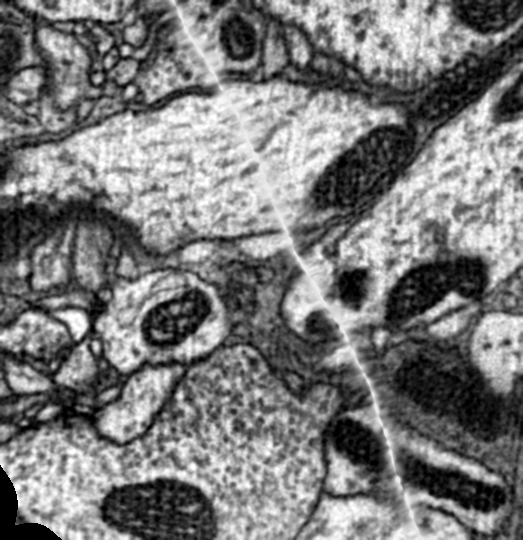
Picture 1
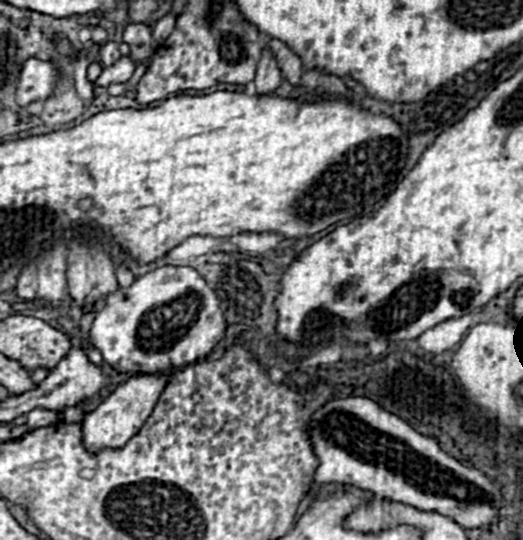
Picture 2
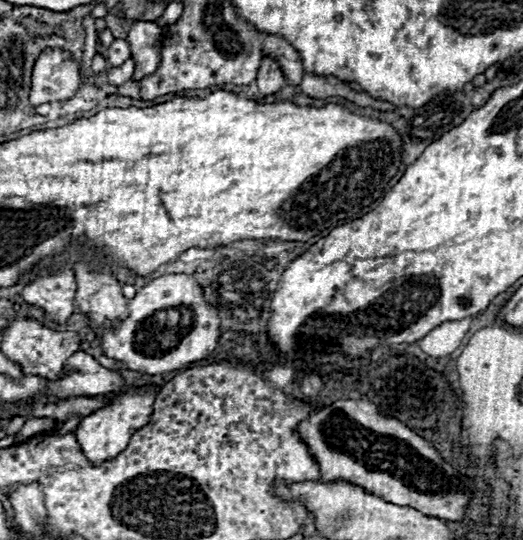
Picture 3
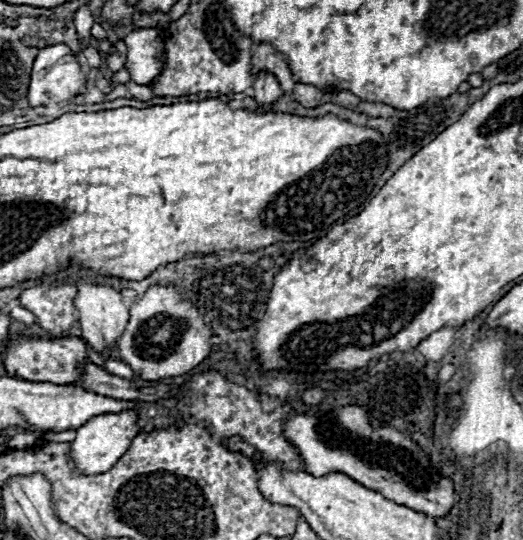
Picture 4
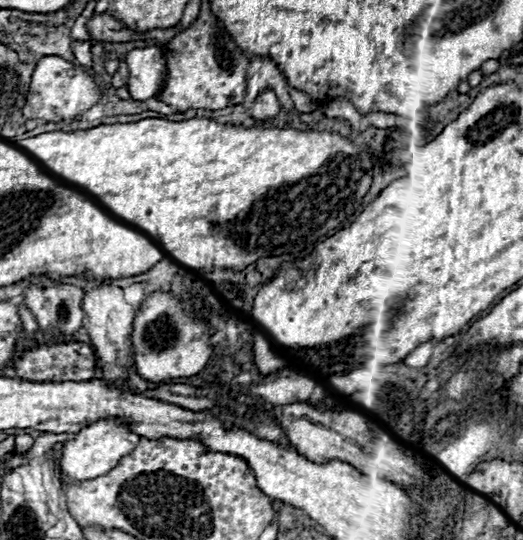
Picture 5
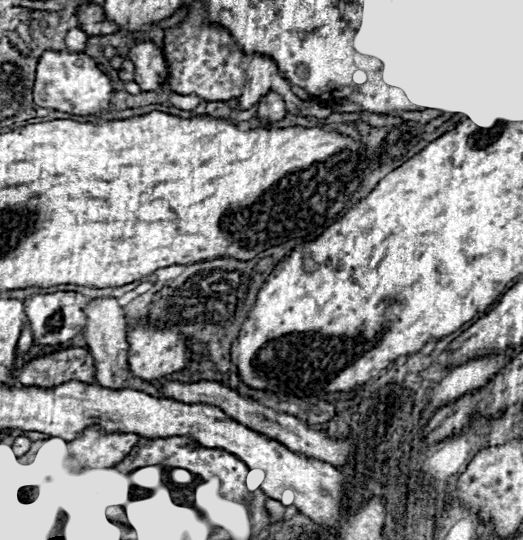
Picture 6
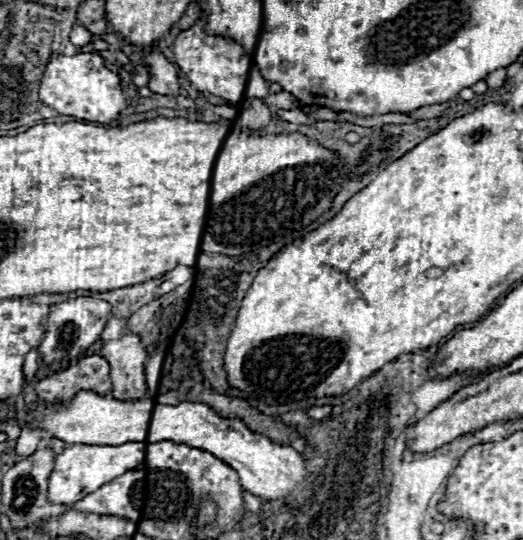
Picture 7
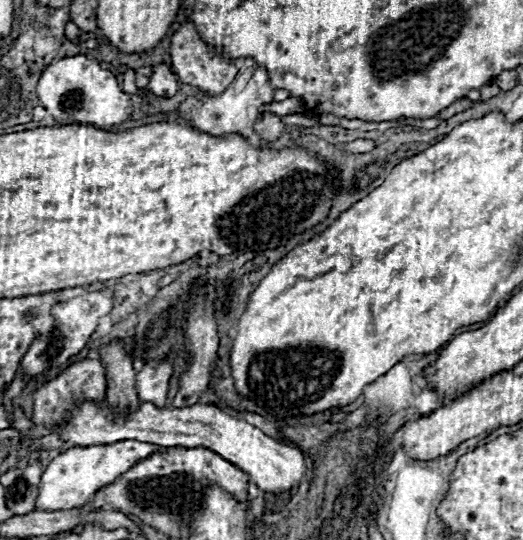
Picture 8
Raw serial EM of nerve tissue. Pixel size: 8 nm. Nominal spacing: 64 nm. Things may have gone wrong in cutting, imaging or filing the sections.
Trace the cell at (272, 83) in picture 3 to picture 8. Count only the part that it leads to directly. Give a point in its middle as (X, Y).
(269, 127)

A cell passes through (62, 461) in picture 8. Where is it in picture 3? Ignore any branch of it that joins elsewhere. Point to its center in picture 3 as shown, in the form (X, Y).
(104, 435)

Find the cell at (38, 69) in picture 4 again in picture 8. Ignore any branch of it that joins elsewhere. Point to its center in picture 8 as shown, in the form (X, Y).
(76, 90)

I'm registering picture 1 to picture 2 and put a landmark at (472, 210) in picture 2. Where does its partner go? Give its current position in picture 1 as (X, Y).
(461, 203)

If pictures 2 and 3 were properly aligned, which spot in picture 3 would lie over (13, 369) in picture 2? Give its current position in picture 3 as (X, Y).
(14, 367)

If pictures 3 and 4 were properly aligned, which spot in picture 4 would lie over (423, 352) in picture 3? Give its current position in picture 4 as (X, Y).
(422, 354)

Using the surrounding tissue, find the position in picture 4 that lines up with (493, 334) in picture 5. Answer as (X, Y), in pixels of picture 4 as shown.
(498, 332)

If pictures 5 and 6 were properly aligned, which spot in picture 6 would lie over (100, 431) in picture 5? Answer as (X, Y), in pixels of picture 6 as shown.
(95, 430)

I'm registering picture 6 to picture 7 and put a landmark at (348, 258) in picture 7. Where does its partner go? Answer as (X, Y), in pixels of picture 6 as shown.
(355, 259)

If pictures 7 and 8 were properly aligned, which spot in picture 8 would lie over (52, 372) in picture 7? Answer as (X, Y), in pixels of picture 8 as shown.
(43, 370)

